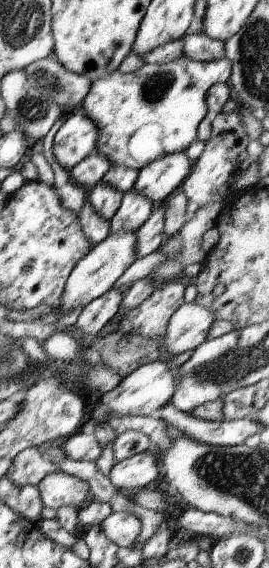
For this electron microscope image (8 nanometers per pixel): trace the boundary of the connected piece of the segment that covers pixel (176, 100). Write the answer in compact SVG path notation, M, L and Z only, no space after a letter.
M179 58L169 64L145 64L131 74L105 74L91 82L91 90L79 104L81 114L85 114L97 128L95 140L95 154L103 156L111 166L121 166L125 170L143 170L151 162L181 154L187 150L191 142L197 140L197 124L207 114L205 96L213 84L225 84L231 78L231 62L227 58L213 60L213 62L195 62L189 58Z

